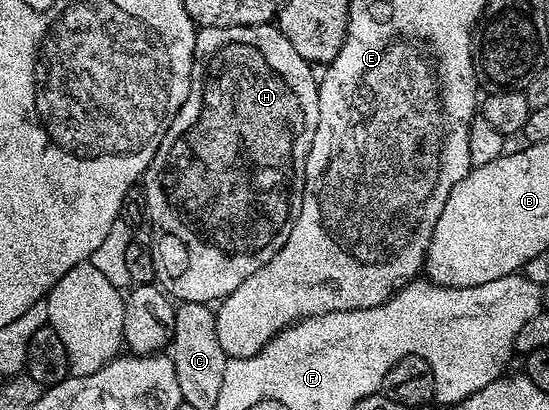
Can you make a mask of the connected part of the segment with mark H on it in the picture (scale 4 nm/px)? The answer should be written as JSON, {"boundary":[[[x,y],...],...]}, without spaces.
{"boundary":[[[276,24],[240,25],[239,27],[198,28],[197,42],[193,52],[193,78],[189,88],[189,97],[183,103],[181,112],[177,114],[175,123],[168,126],[166,135],[159,143],[159,151],[151,159],[145,169],[143,186],[145,185],[145,205],[149,208],[149,221],[153,224],[153,233],[157,236],[157,246],[152,246],[153,271],[158,286],[170,298],[182,301],[204,301],[217,303],[228,297],[243,279],[255,275],[259,267],[263,267],[287,243],[287,235],[291,235],[291,227],[295,227],[295,219],[299,219],[299,207],[303,203],[303,187],[305,186],[305,164],[311,151],[311,143],[315,139],[315,127],[319,123],[318,78],[313,78],[314,66],[291,47],[291,43],[282,35]]]}

